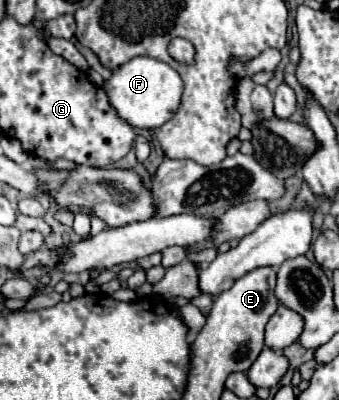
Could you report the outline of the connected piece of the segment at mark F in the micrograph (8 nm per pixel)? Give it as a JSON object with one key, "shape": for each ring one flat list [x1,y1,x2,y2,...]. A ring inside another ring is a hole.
{"shape":[[139,56,117,68,111,76,111,80,105,82,103,90,109,96,111,106,117,110,121,118,125,118,135,128,159,128,167,120,171,120,179,108,183,82,181,76,165,62]]}

